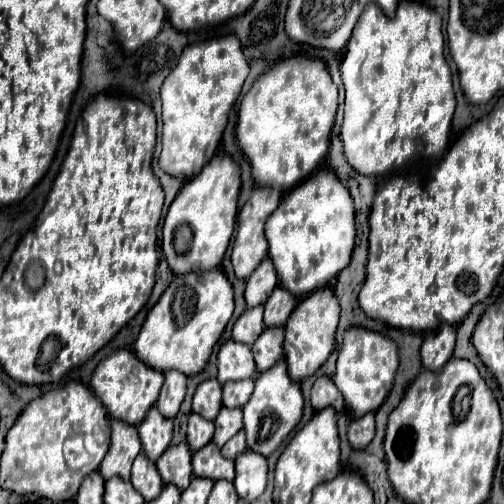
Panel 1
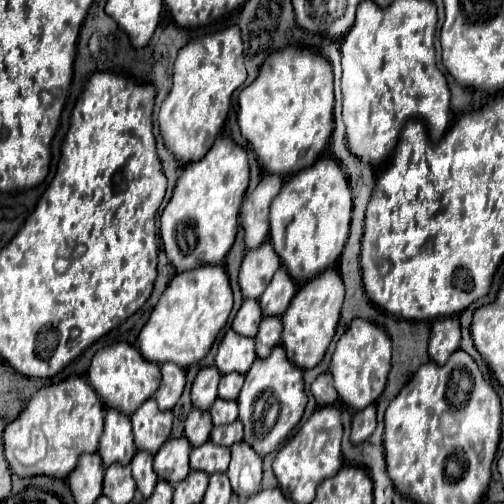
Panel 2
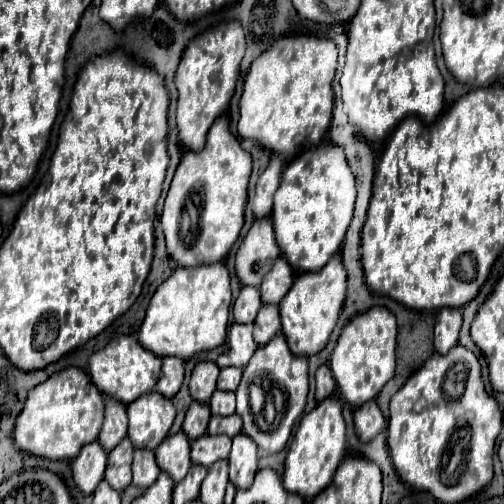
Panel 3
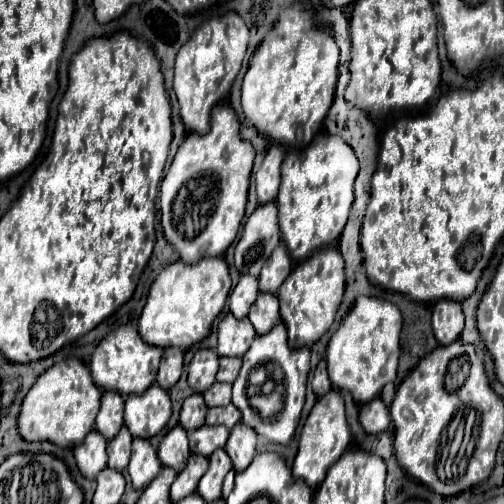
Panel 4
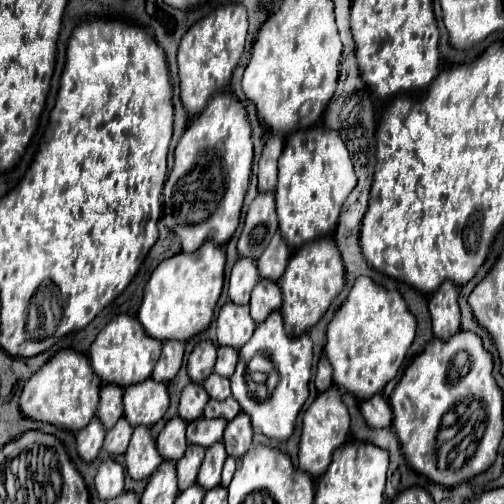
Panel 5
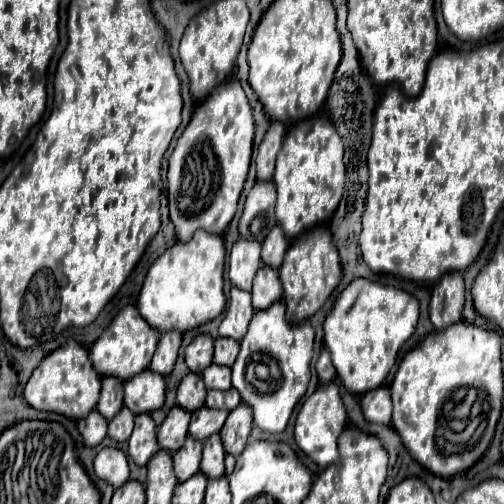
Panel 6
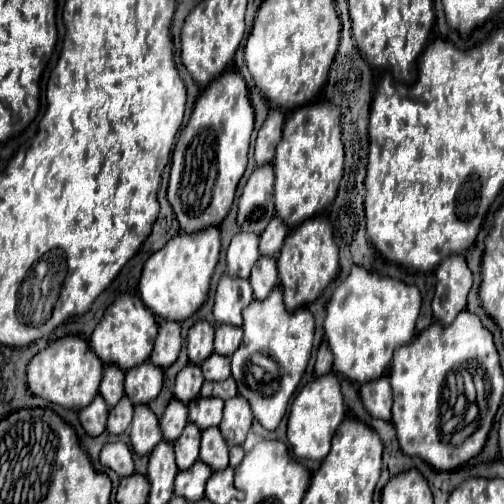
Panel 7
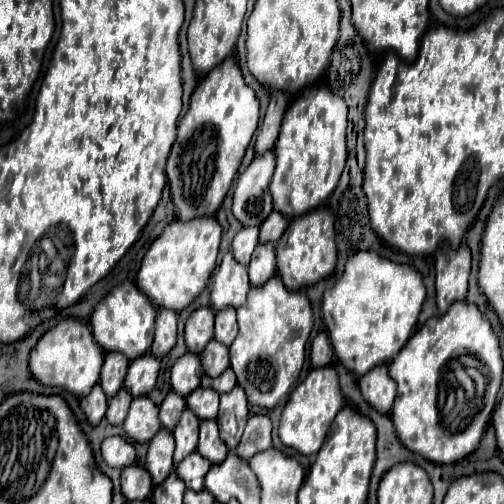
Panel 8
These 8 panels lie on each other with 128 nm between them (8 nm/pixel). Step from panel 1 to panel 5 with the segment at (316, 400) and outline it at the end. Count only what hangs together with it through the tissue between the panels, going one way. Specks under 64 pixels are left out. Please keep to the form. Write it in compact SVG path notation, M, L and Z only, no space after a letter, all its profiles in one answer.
M322 356L320 362L318 362L318 370L316 370L314 384L316 384L318 392L324 392L324 390L328 390L332 386L332 366L328 364L326 356Z

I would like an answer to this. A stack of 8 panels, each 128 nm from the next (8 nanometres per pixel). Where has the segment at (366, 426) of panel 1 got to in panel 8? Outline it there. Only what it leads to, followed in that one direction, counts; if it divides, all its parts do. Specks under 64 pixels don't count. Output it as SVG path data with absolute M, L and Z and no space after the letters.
M376 366L372 372L366 372L358 378L358 386L362 390L362 396L378 410L378 412L390 412L396 396L396 382L388 374L388 366Z

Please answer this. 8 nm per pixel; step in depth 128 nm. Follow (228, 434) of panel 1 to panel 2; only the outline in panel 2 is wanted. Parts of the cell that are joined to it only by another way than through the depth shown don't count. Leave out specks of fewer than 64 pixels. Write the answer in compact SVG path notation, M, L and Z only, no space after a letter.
M218 398L212 408L210 408L210 414L212 414L212 420L214 420L214 426L220 426L220 424L230 424L238 418L238 408L236 408L236 400L222 400Z

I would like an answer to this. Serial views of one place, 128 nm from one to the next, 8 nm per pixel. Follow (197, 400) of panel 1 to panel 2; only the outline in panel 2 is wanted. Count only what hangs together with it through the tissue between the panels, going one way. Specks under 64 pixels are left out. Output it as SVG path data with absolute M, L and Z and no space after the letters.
M206 366L198 372L192 384L192 404L196 408L208 410L212 406L212 400L216 400L218 380L220 380L220 372L216 366Z

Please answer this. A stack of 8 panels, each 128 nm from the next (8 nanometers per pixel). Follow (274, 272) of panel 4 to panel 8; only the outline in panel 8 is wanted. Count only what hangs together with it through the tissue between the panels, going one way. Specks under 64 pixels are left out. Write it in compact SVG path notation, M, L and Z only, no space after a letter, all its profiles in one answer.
M272 210L270 216L260 224L260 242L278 242L286 226L288 218L282 212Z

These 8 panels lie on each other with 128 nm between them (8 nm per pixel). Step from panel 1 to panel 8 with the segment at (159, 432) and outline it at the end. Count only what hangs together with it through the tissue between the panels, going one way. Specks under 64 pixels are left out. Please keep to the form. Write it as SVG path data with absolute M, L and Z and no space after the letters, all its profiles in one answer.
M146 352L130 362L124 388L128 388L132 396L144 396L154 388L158 372L160 372L160 360L154 354Z

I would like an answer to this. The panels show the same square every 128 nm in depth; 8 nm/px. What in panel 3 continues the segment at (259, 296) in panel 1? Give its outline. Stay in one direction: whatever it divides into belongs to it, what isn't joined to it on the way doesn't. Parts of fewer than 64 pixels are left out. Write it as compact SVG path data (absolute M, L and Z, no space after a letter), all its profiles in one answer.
M270 216L256 218L250 232L236 252L236 274L242 284L260 286L268 268L272 268L280 248L276 244Z

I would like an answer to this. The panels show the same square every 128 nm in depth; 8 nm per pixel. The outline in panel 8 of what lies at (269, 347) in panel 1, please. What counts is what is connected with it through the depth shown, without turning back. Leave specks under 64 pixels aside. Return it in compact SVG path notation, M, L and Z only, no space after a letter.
M258 244L256 252L250 258L248 264L250 284L262 286L276 274L276 258L274 258L274 244Z

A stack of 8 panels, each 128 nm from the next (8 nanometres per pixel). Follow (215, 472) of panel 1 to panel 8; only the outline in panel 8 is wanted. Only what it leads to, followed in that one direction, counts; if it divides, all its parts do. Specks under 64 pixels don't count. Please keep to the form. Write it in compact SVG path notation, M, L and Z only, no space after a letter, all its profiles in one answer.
M196 388L196 392L192 392L186 402L188 402L188 408L200 418L200 420L206 420L206 418L216 418L218 414L218 392L212 390L212 388Z

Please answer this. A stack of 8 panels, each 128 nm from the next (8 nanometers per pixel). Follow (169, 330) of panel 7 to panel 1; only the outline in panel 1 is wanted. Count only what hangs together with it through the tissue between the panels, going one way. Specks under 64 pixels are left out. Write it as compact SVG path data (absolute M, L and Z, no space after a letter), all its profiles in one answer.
M166 370L164 372L164 386L162 386L160 398L156 402L158 410L164 416L174 418L182 400L184 400L184 394L186 394L186 376L178 370Z

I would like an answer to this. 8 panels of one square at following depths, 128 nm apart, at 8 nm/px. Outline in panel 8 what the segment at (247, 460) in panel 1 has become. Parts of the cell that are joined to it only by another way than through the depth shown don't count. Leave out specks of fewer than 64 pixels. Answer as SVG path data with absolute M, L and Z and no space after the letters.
M234 386L230 392L220 396L220 410L218 410L220 436L228 448L234 450L238 446L246 420L248 420L246 392L240 386Z

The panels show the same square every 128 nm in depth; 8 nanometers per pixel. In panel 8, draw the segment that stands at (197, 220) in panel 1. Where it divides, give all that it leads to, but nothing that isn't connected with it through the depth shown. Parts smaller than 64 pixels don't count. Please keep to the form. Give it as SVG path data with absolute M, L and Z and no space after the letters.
M226 58L198 80L186 116L178 122L178 134L168 156L168 180L180 220L214 216L220 208L242 156L258 128L260 104L254 90L244 82L236 58Z

